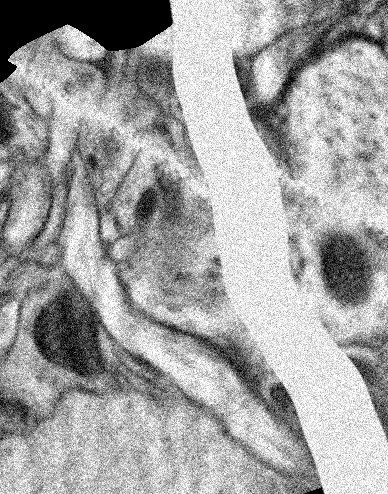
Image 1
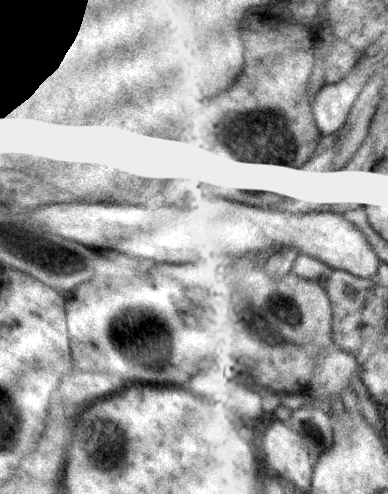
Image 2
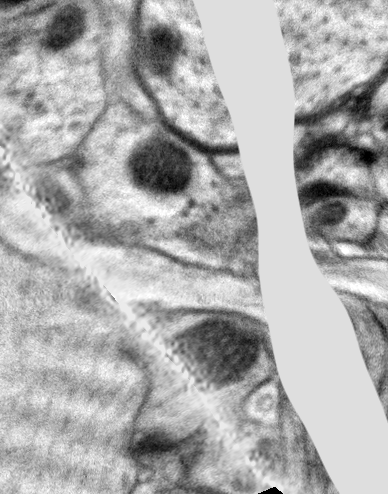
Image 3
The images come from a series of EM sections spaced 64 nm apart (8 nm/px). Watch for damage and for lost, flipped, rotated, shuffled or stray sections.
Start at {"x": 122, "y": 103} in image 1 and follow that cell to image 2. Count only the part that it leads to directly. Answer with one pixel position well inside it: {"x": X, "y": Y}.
{"x": 334, "y": 369}

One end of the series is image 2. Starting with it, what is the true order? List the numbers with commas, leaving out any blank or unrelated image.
2, 3, 1

